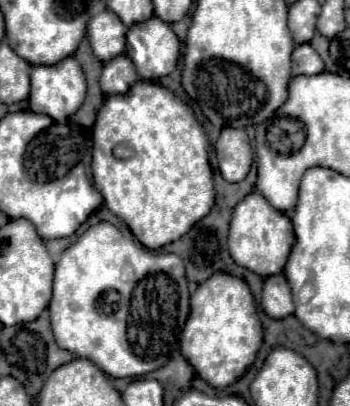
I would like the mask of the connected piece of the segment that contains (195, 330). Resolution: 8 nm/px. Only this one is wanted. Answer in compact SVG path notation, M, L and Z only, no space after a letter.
M214 273L190 297L190 315L180 337L180 351L208 385L226 389L254 363L262 337L262 323L246 281L230 273Z

